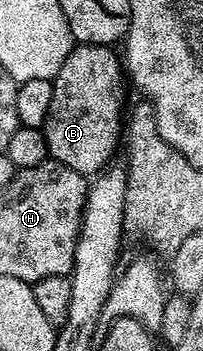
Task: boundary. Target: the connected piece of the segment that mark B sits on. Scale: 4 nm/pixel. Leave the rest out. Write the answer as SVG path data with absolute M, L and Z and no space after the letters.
M74 45L67 60L63 60L63 68L52 79L51 108L43 127L49 158L86 176L102 173L112 163L109 161L117 145L123 142L123 62L113 52L108 46Z

